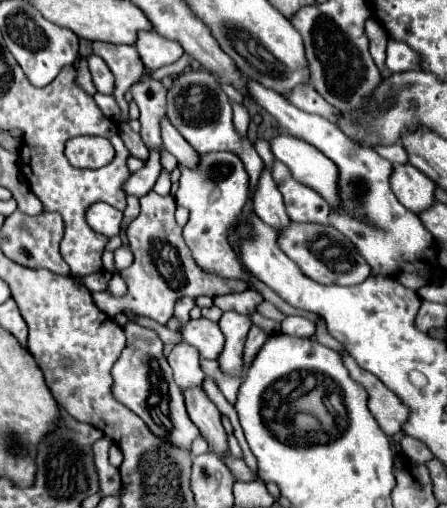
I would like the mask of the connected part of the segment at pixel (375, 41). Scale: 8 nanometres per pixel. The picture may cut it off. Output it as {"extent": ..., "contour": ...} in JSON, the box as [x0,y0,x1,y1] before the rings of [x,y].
{"extent":[365,17,391,79],"contour":[[[370,17],[365,22],[365,32],[369,39],[369,50],[383,79],[391,76],[391,72],[385,67],[386,47],[388,34],[382,25]]]}

